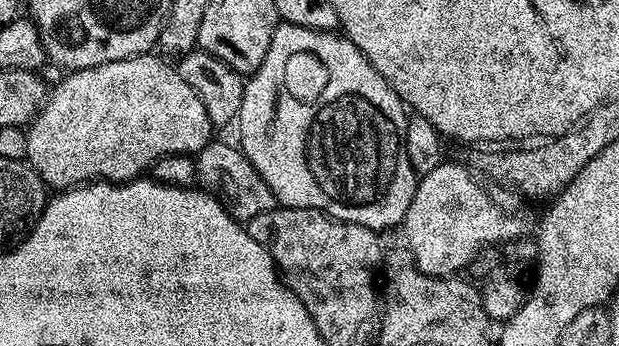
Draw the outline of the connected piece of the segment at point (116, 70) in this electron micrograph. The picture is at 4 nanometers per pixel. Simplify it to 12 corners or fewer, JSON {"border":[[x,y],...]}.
{"border":[[152,53],[66,73],[25,158],[60,192],[195,156],[215,128]]}

